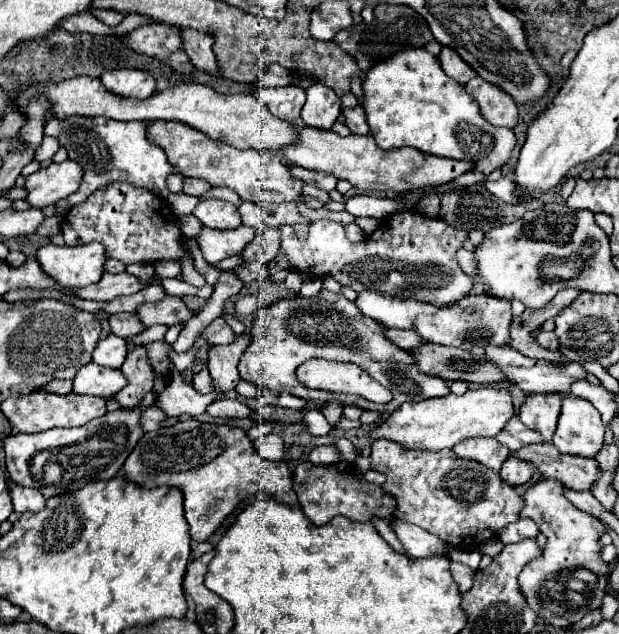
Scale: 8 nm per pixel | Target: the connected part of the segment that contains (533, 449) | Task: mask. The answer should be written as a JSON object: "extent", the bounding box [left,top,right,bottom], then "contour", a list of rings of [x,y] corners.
{"extent":[511,444,597,490],"contour":[[[529,444],[517,452],[511,452],[519,460],[535,464],[541,478],[555,478],[567,488],[589,490],[597,476],[597,460],[581,456],[565,456],[553,448],[553,444]]]}

